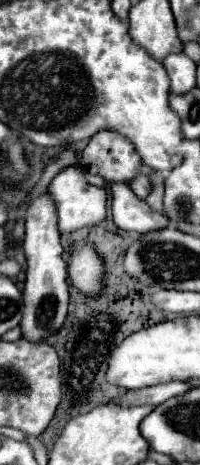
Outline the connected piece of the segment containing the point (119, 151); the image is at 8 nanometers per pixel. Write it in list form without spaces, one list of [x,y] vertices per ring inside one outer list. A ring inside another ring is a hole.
[[[102,130],[92,136],[82,150],[80,164],[90,172],[102,176],[106,182],[130,184],[132,176],[140,174],[142,160],[134,144],[120,136],[120,132]]]

